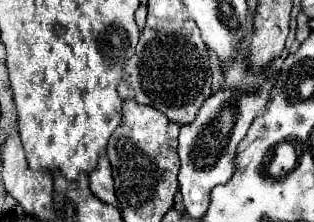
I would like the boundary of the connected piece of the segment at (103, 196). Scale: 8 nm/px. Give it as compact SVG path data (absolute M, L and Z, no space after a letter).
M100 154L98 166L90 172L90 190L94 196L98 196L102 202L116 206L116 194L114 194L114 182L110 174L110 162L106 154Z

